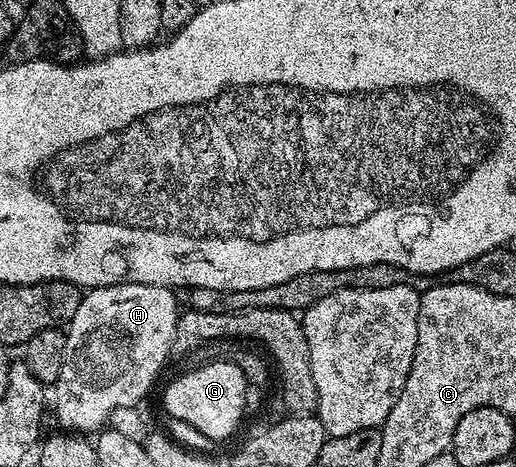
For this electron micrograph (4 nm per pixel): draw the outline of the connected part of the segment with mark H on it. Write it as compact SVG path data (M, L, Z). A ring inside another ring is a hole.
M110 284L104 288L93 288L82 293L83 301L74 305L71 321L65 325L65 354L61 362L61 374L53 385L53 408L55 404L55 416L59 419L58 427L72 434L95 434L108 423L110 412L119 406L133 407L147 396L147 391L155 384L159 371L163 368L167 356L172 355L171 343L173 334L177 330L177 318L181 311L181 305L175 301L176 293L165 286L153 286L152 284Z

